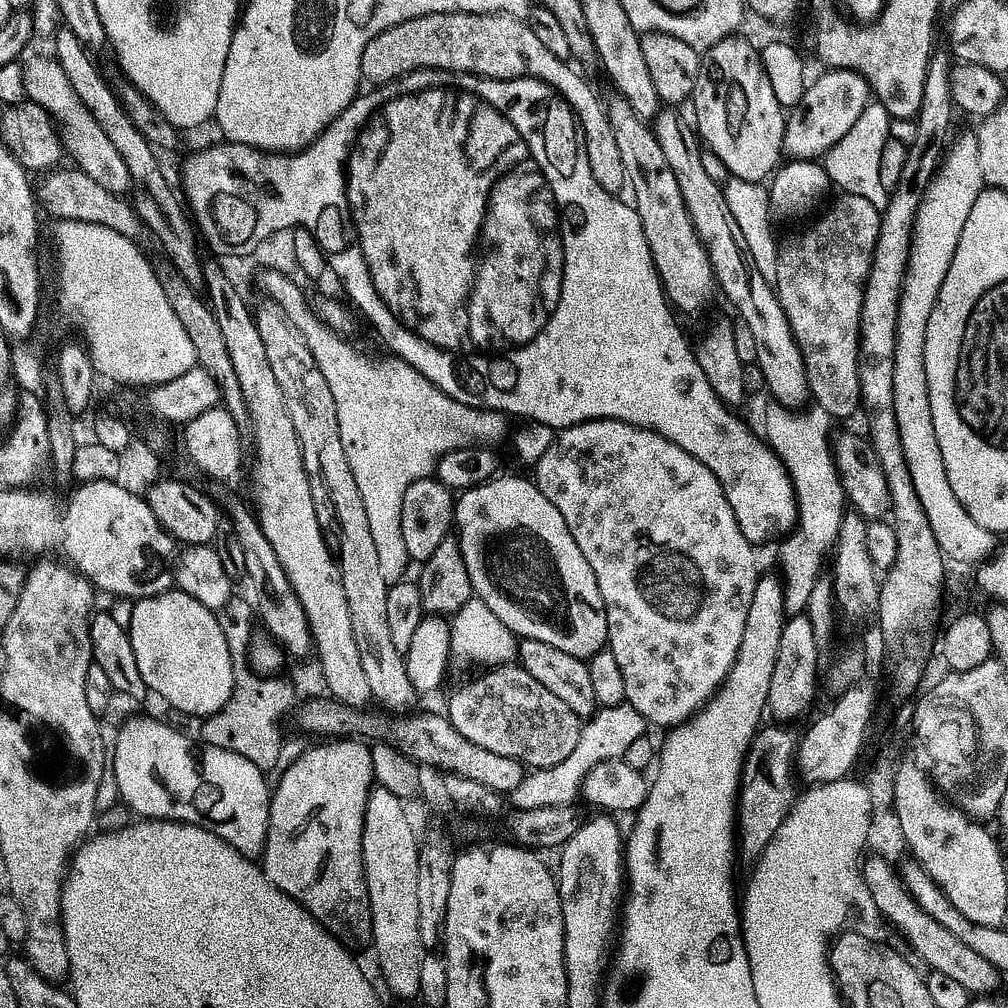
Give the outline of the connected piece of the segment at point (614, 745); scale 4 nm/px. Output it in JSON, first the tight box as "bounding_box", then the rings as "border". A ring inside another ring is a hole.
{"bounding_box":[510,702,650,812],"border":[[[627,702],[601,707],[595,719],[582,728],[581,738],[577,744],[571,745],[569,752],[572,753],[561,764],[556,764],[553,768],[540,768],[537,772],[529,771],[525,775],[523,782],[511,793],[510,800],[515,805],[514,808],[529,812],[575,805],[575,800],[581,799],[581,788],[590,772],[599,763],[625,759],[627,752],[643,738],[644,731],[649,731],[649,728],[650,725],[642,714]]]}

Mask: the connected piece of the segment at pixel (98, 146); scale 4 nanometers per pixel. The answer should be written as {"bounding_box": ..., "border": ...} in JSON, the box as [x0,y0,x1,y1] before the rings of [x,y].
{"bounding_box":[23,58,134,197],"border":[[[36,58],[27,62],[23,67],[25,76],[25,88],[27,99],[57,119],[59,123],[68,122],[74,124],[72,134],[63,137],[65,151],[70,158],[74,158],[77,169],[86,173],[92,180],[108,192],[117,197],[127,197],[128,192],[133,191],[134,185],[130,178],[130,170],[122,159],[122,154],[114,147],[114,142],[106,137],[105,131],[91,113],[82,111],[83,104],[77,98],[76,92],[69,84],[65,71],[62,70],[60,62],[54,58]]]}

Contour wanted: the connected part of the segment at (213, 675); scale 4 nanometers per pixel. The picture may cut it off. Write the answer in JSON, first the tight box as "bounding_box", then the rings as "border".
{"bounding_box":[128,590,236,719],"border":[[[179,590],[137,601],[128,631],[147,689],[178,711],[206,719],[229,704],[236,688],[230,647],[217,613]]]}

